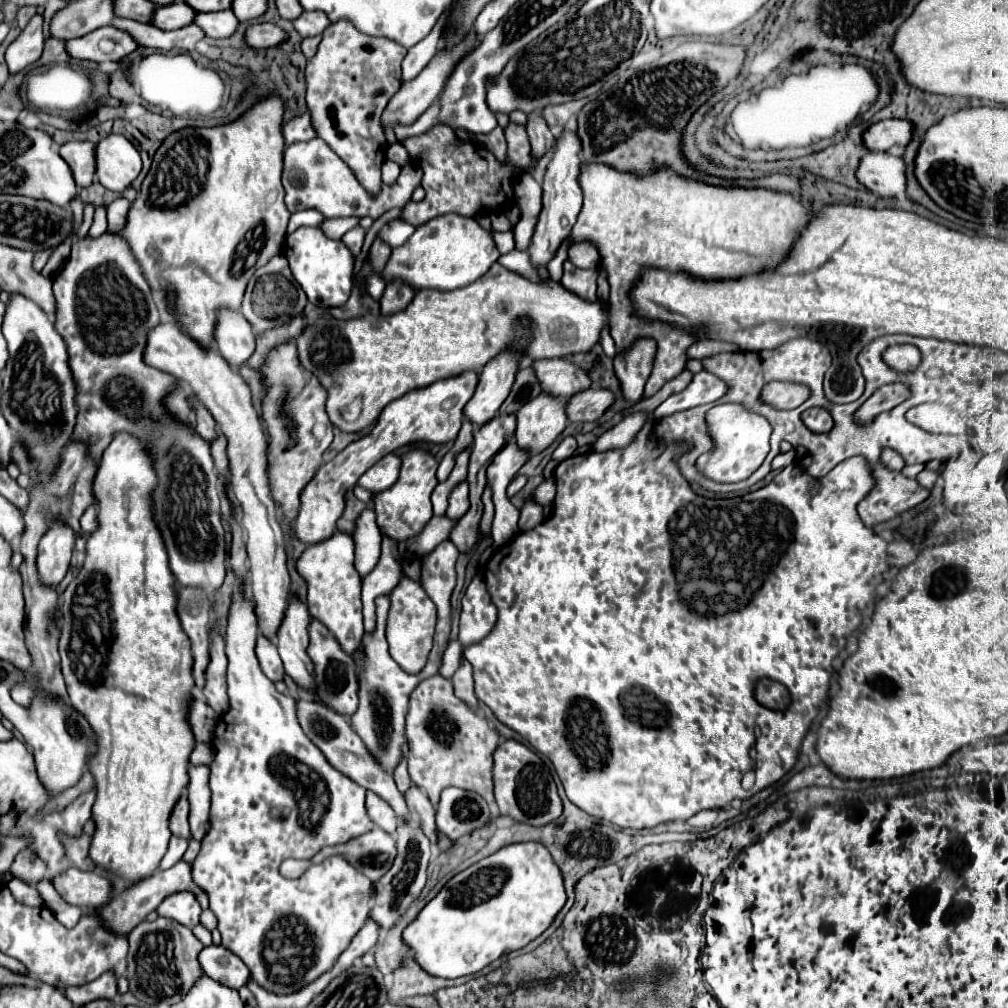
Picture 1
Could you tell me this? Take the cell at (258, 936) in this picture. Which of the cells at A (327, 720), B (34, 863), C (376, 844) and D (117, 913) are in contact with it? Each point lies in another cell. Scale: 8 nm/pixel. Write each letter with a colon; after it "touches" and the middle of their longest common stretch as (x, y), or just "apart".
A: touches (323, 753)
B: apart
C: touches (349, 863)
D: touches (199, 886)

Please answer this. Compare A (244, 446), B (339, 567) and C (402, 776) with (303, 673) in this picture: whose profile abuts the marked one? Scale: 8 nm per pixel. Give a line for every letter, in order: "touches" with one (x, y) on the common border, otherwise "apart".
A: touches (282, 617)
B: touches (308, 608)
C: apart

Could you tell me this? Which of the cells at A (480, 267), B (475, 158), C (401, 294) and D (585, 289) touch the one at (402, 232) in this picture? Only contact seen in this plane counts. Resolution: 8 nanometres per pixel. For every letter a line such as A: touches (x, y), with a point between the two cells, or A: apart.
A: touches (405, 240)
B: touches (407, 221)
C: apart
D: apart

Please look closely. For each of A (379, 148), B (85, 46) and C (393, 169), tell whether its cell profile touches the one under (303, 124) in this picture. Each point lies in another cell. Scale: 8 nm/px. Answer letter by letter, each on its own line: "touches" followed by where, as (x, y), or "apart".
A: touches (311, 123)
B: apart
C: apart

